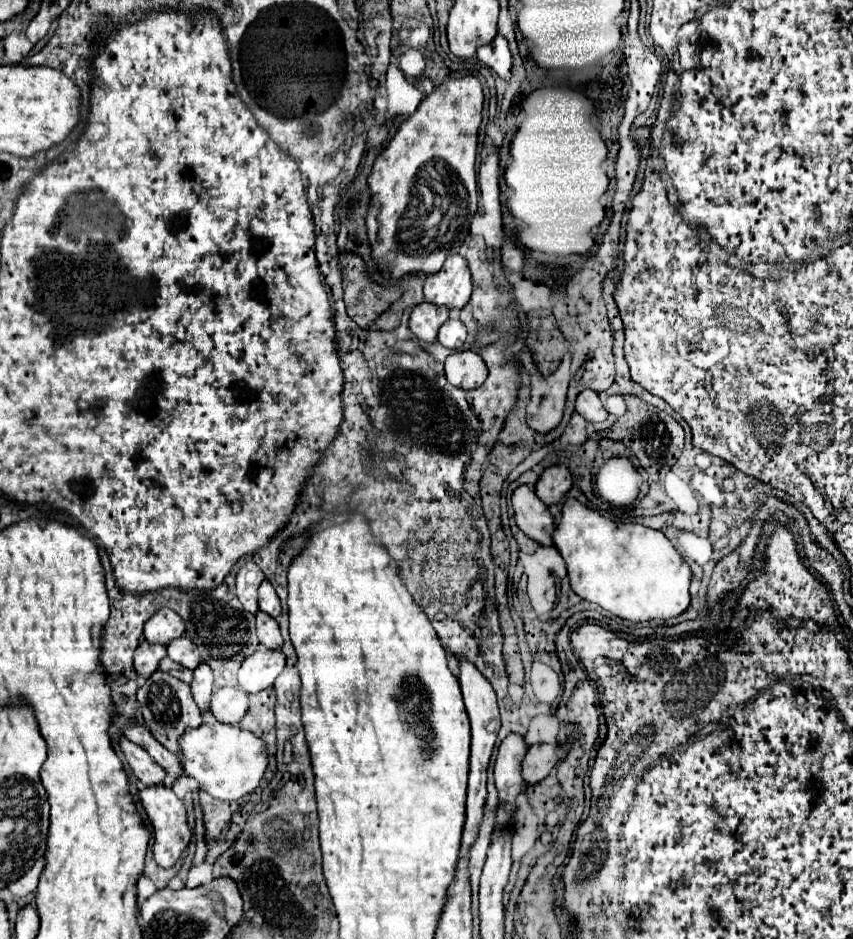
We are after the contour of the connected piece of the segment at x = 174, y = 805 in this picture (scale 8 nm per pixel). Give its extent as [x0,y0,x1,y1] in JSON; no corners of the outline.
[139,786,193,868]

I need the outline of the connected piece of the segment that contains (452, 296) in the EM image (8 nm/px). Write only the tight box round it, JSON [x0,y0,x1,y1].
[425,254,471,310]

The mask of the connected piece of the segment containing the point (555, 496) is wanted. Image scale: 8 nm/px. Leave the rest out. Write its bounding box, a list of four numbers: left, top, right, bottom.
[535,466,573,506]

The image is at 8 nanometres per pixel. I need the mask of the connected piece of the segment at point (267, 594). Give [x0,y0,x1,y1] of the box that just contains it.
[259,580,281,618]

